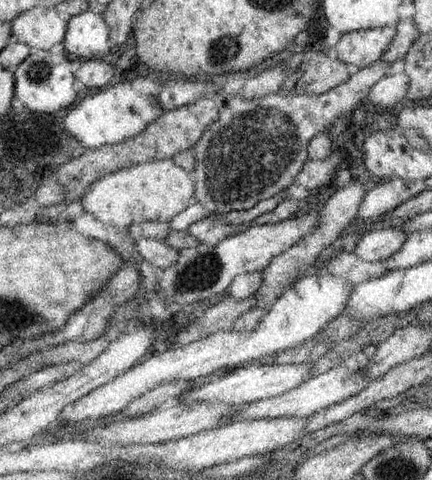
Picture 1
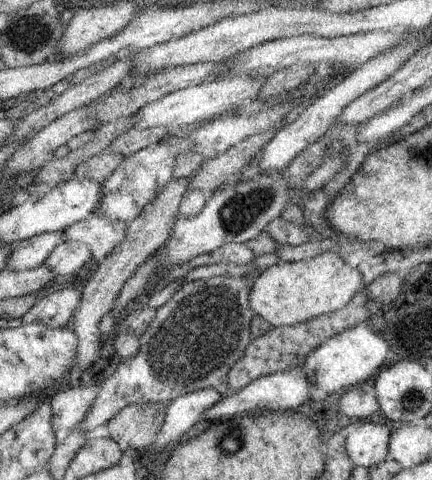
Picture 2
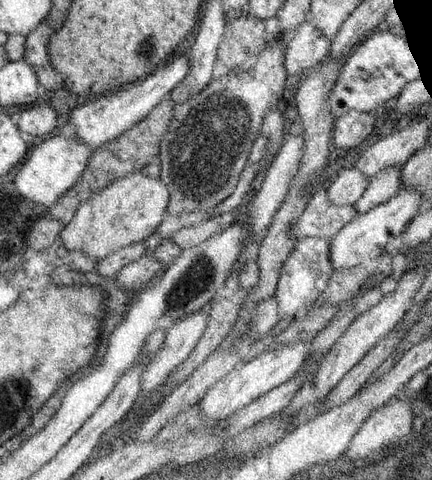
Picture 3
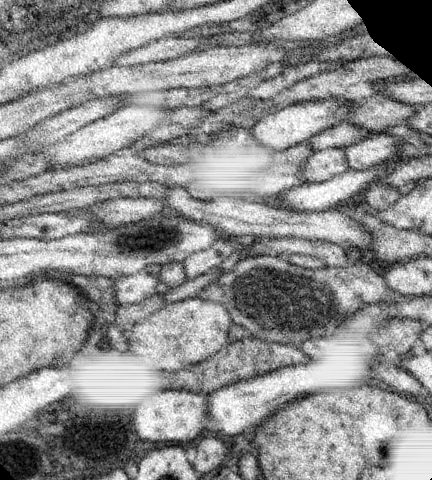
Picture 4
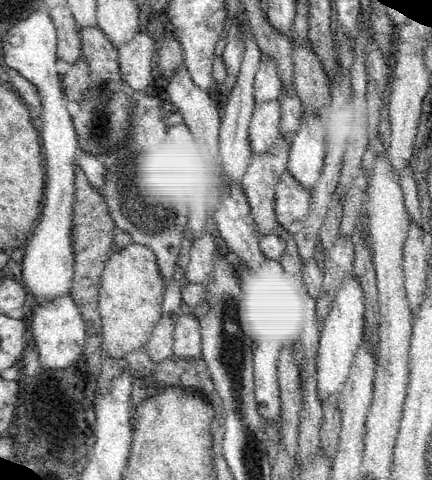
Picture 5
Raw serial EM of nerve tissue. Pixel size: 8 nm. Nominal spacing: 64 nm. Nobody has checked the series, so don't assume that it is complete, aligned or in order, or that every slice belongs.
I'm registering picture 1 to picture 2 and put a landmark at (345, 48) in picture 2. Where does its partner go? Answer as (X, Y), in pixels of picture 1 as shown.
(76, 429)

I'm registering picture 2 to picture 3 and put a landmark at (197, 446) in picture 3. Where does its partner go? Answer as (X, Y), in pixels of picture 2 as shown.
(291, 47)

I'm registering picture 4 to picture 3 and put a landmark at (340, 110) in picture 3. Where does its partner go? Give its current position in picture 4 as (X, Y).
(393, 213)

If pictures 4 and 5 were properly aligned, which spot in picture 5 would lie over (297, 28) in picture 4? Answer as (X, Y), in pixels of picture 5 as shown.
(403, 111)

